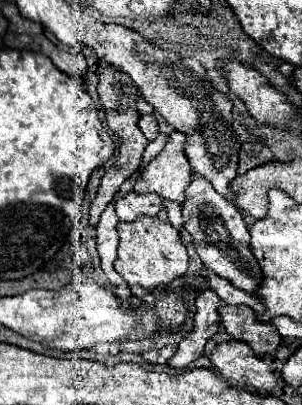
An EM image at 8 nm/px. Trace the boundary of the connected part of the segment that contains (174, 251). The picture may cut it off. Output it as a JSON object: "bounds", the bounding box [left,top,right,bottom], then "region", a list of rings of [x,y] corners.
{"bounds":[114,218,188,290],"region":[[[136,218],[134,222],[118,222],[118,258],[114,262],[114,270],[130,284],[138,284],[144,290],[160,290],[168,286],[172,280],[184,276],[188,268],[186,246],[182,244],[180,232],[174,230],[168,222],[158,218]]]}

